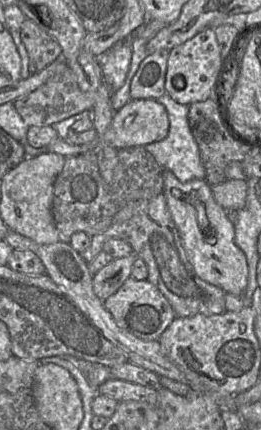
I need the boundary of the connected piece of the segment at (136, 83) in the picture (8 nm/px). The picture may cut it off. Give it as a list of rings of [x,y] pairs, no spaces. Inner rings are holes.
[[[161,49],[148,55],[139,65],[130,83],[130,97],[158,99],[166,93],[165,78],[170,50]]]

